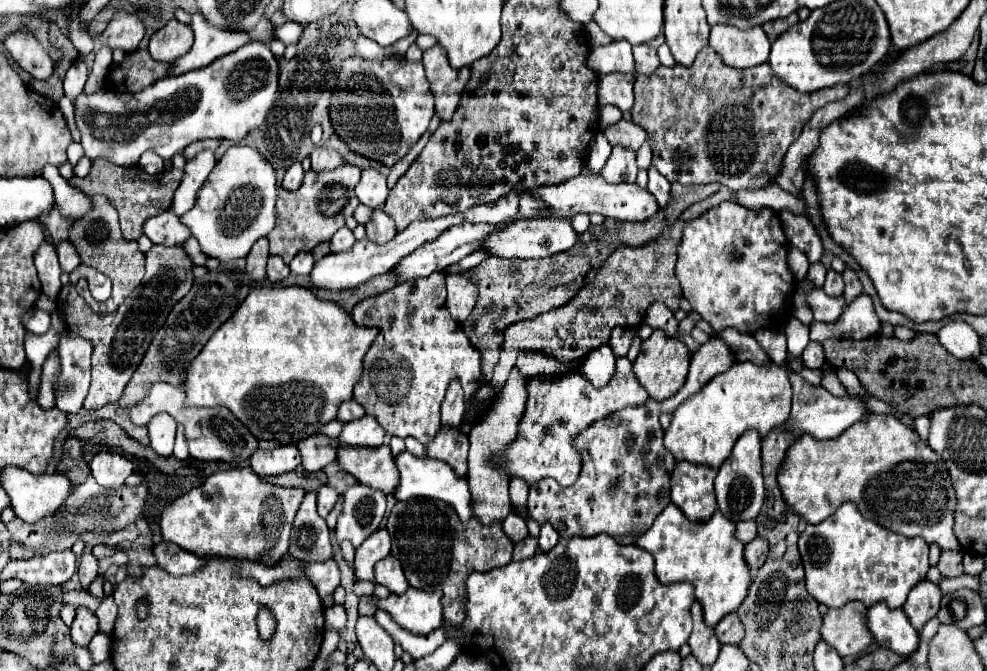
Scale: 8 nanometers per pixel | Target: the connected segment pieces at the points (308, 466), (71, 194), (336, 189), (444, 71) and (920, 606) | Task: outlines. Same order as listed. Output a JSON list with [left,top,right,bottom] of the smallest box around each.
[[297,434,337,472],[43,166,91,222],[269,164,361,264],[423,44,471,120],[903,580,941,630]]

